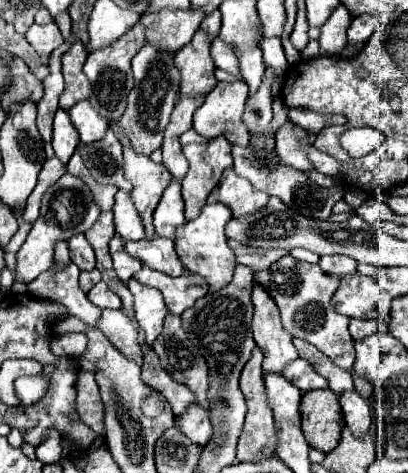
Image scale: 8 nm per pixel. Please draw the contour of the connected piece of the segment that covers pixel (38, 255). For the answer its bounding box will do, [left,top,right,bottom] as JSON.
[16,173,100,283]

